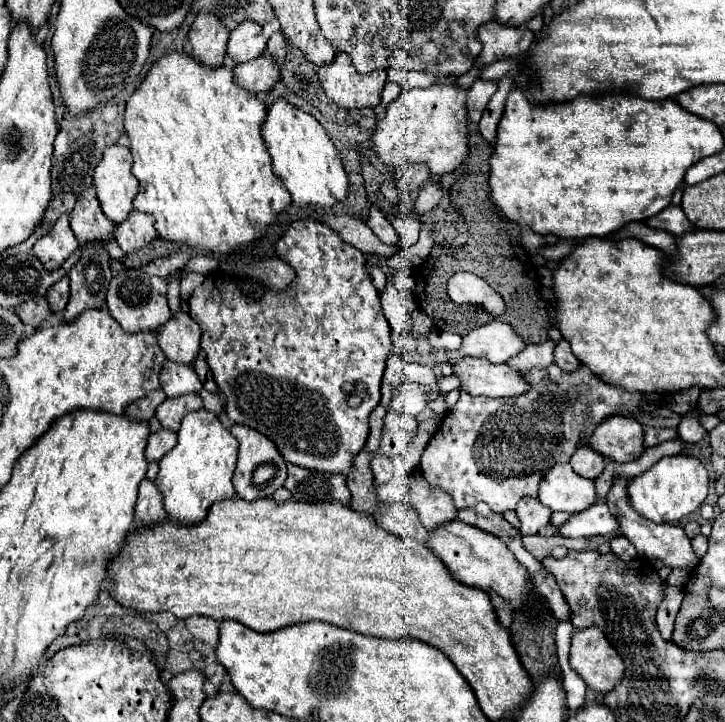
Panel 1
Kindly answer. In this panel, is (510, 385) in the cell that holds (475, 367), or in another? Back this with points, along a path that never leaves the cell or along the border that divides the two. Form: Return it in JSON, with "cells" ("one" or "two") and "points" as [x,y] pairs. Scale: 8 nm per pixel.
{"cells":"one","points":[[493,378]]}

